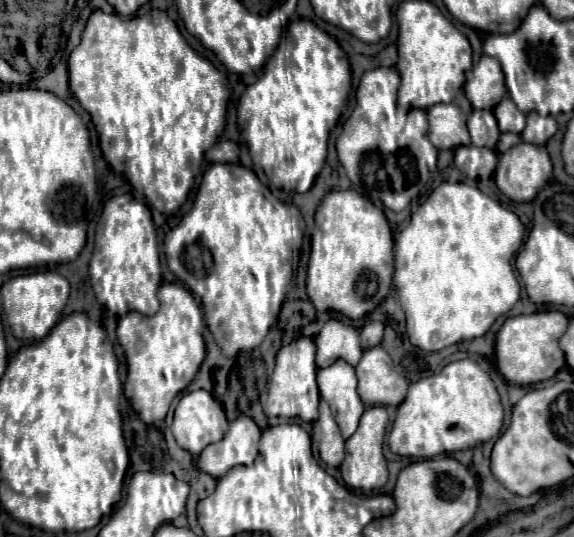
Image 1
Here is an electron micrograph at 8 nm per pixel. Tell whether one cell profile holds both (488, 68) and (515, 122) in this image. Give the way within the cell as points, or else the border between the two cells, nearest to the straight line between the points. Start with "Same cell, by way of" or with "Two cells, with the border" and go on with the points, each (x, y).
Two cells, with the border (493, 111), (493, 109), (502, 101), (502, 98), (505, 98), (505, 95), (507, 95)

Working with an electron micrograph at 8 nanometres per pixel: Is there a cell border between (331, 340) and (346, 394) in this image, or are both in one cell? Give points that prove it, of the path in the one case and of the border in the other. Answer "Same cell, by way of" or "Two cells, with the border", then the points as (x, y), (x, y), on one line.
Two cells, with the border (317, 369), (329, 368), (339, 359), (345, 360), (348, 364), (355, 367)

